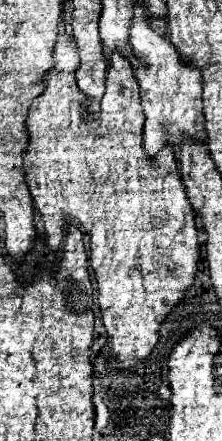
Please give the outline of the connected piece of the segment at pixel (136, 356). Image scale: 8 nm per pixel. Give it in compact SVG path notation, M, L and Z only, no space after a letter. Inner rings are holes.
M60 24L58 30L58 38L56 44L52 48L52 58L54 58L54 66L44 74L42 84L44 84L44 92L32 100L32 106L28 110L26 116L26 130L28 130L28 146L24 150L24 170L26 170L26 184L30 188L30 194L36 202L38 212L42 214L44 220L44 232L48 236L48 244L52 250L60 250L62 248L62 236L66 232L66 228L72 224L76 228L80 228L82 232L86 232L90 236L90 248L92 248L92 268L94 268L94 277L96 278L99 295L97 303L102 308L102 322L106 326L108 332L108 348L112 352L112 356L116 356L122 362L122 368L130 368L136 362L148 358L148 354L152 352L152 348L158 342L158 328L160 322L168 316L168 312L184 298L184 290L188 290L192 286L194 274L196 274L196 262L198 262L198 252L200 252L200 244L198 244L198 230L194 224L194 208L190 204L190 198L186 194L186 186L180 178L178 172L178 164L176 164L176 156L172 146L164 146L158 156L148 156L148 152L144 150L144 136L142 136L142 128L144 128L144 112L140 108L140 96L138 96L138 84L136 78L132 74L132 66L130 60L124 58L120 52L112 52L110 64L106 68L106 92L100 100L100 110L98 112L90 112L88 106L94 102L92 98L88 98L86 94L80 92L77 80L74 78L74 72L80 64L78 49L72 34L68 32L68 28L64 24Z

